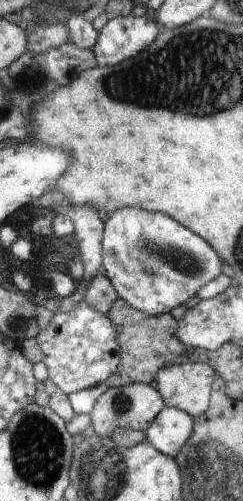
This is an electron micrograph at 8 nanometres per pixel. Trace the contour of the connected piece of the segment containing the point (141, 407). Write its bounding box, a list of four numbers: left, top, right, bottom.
[90,383,166,437]

